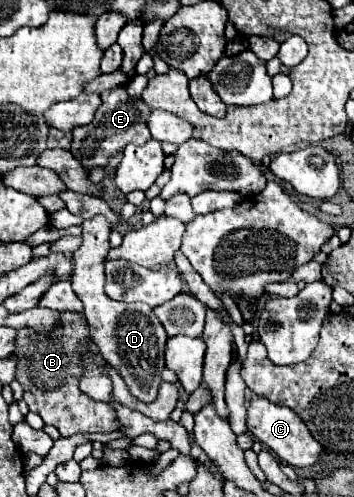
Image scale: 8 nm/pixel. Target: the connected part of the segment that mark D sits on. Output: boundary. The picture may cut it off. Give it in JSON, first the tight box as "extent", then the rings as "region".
{"extent":[72,219,166,403],"region":[[[90,219],[82,225],[82,245],[72,253],[74,269],[72,269],[72,289],[78,299],[84,303],[84,315],[88,319],[88,329],[92,341],[98,345],[100,355],[120,373],[132,397],[142,403],[152,403],[158,395],[158,387],[162,383],[164,369],[164,347],[166,347],[166,331],[162,323],[158,323],[154,311],[146,303],[118,303],[104,293],[102,273],[104,273],[104,257],[110,249],[108,235],[110,225],[106,219]]]}

